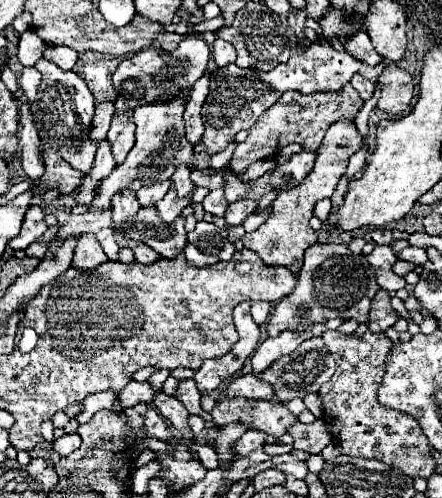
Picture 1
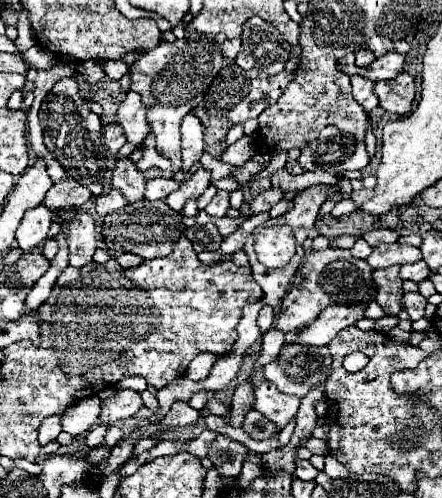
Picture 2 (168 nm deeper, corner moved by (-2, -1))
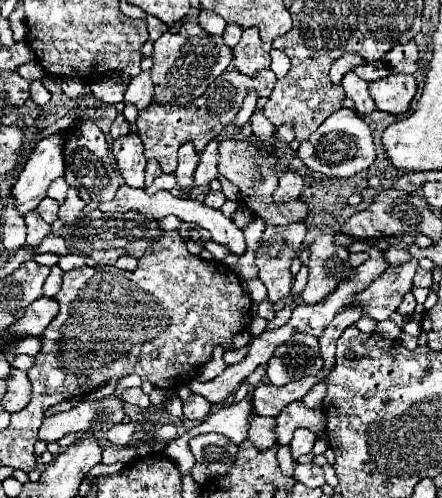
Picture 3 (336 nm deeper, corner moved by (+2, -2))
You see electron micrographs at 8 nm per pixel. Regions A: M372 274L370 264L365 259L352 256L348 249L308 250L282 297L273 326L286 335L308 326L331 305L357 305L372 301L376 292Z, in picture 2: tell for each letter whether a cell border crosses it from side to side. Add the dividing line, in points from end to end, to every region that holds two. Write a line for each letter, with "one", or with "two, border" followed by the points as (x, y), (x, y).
A: one

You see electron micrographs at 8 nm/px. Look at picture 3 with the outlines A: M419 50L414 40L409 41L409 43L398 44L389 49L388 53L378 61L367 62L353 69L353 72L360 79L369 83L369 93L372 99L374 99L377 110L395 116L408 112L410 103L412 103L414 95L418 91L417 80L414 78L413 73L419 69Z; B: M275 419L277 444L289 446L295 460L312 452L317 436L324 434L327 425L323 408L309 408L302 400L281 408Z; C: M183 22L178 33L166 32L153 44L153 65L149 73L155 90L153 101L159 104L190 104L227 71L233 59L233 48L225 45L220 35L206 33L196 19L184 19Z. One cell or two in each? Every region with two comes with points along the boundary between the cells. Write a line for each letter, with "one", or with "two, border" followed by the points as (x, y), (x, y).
A: two, border (412, 74), (394, 73), (373, 80), (369, 84)
B: two, border (317, 435), (308, 428), (299, 428), (290, 438), (290, 446)
C: one

